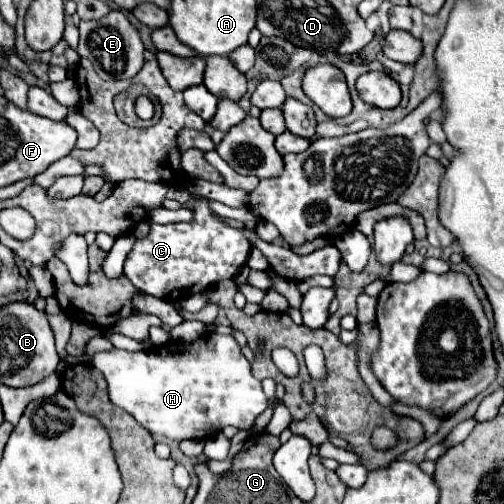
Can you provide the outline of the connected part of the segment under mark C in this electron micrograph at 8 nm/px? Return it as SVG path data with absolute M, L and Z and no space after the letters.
M194 196L194 206L190 210L194 212L190 222L150 224L150 232L134 242L124 262L124 274L140 292L156 298L170 298L174 292L194 288L194 294L198 294L210 284L234 278L238 270L246 266L250 242L242 230L222 222L208 206L208 198Z

